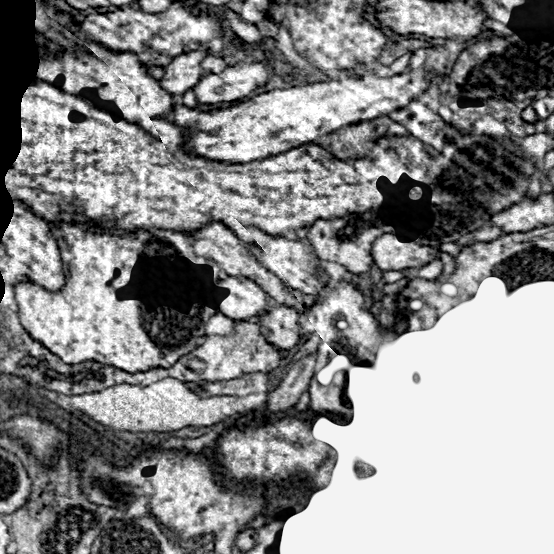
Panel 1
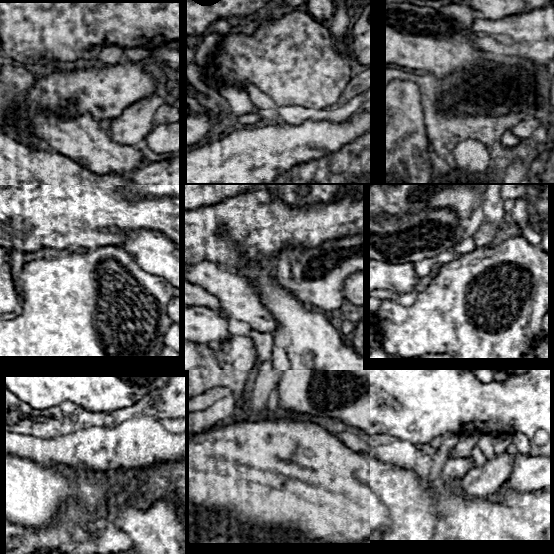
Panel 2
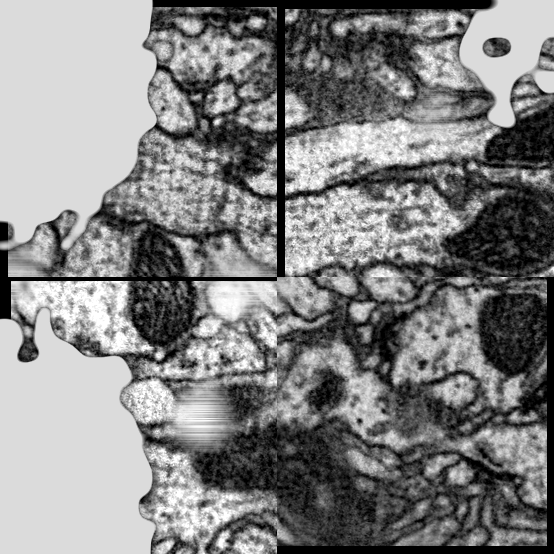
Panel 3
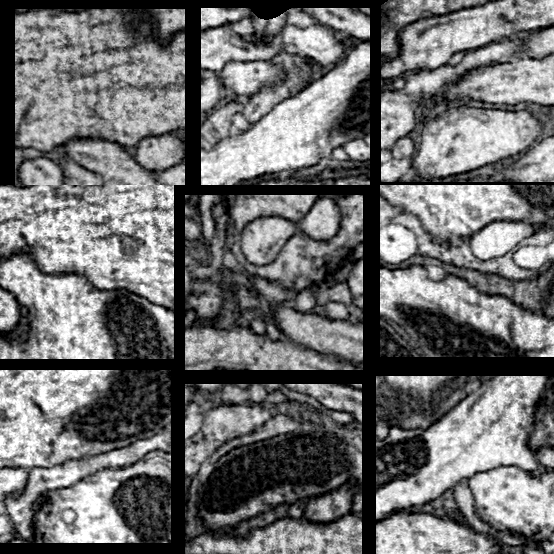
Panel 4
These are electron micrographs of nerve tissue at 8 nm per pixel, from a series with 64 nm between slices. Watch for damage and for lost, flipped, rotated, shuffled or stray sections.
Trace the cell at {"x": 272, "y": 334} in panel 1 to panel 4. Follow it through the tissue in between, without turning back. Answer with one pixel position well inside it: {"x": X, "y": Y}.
{"x": 80, "y": 184}

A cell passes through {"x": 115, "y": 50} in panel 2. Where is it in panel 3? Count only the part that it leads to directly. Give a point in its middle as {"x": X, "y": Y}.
{"x": 192, "y": 26}

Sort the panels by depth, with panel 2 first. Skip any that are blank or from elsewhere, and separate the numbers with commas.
2, 1, 3, 4

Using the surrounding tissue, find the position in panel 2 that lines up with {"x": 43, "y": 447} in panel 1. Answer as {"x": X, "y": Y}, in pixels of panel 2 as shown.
{"x": 15, "y": 492}

